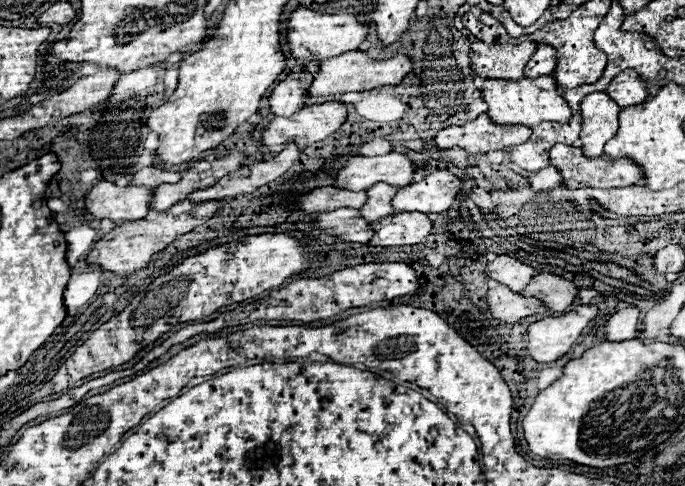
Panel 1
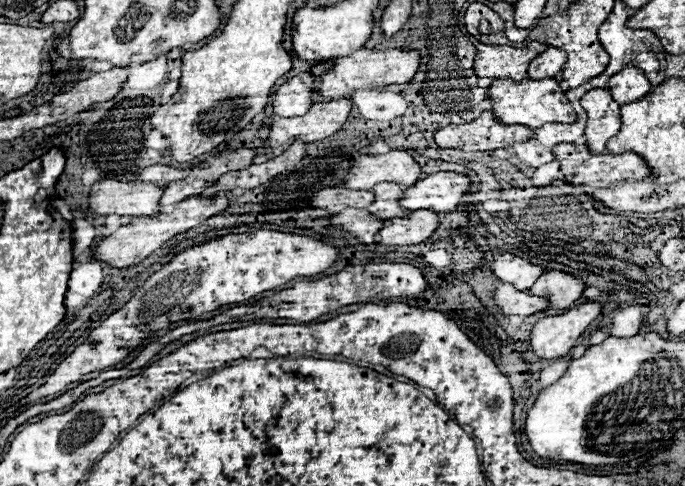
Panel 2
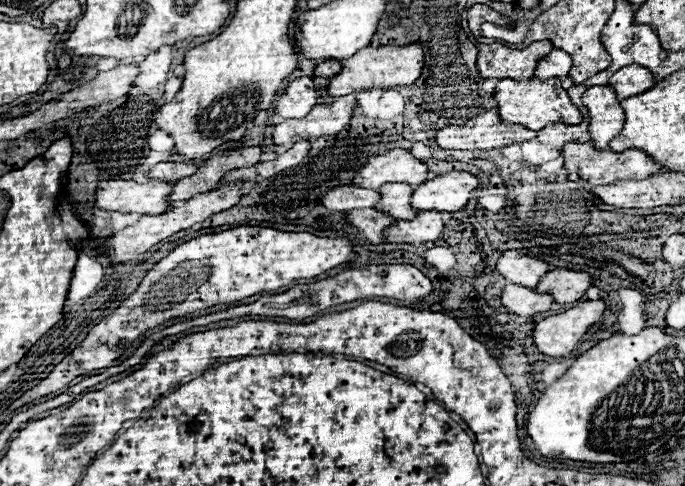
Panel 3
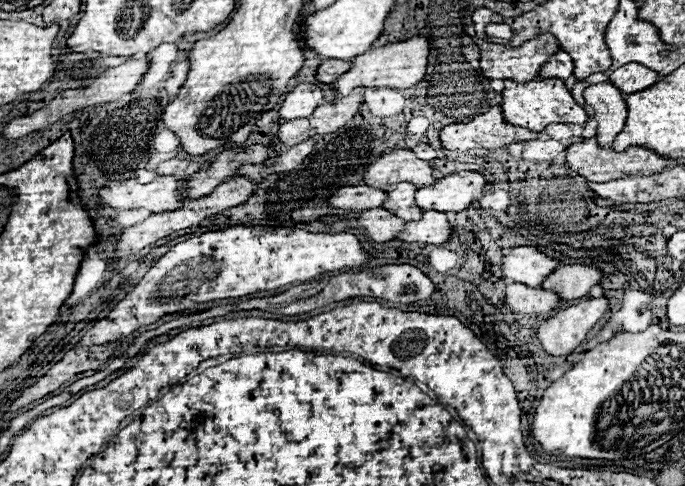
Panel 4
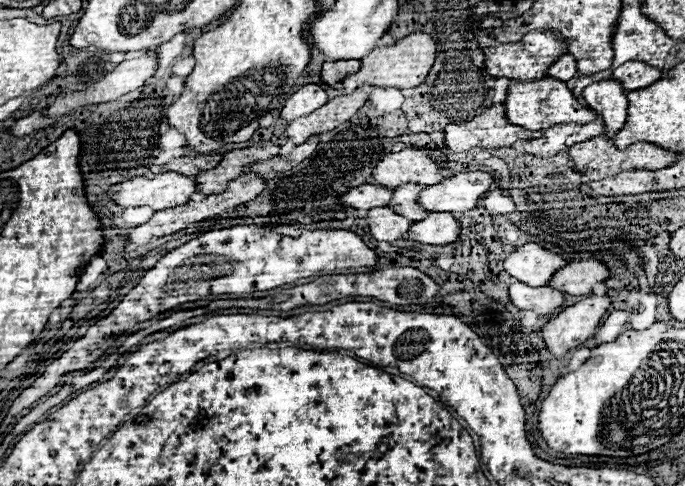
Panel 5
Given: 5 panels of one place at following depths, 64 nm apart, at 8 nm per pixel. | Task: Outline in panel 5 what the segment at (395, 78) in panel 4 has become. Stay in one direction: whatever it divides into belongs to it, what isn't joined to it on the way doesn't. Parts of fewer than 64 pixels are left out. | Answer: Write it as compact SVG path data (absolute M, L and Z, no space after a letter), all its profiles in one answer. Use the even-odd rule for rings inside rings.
M414 32L402 40L398 40L392 46L382 46L382 48L374 48L368 56L362 58L362 68L356 74L350 74L344 78L342 82L342 90L348 94L354 88L362 86L362 84L370 84L370 86L384 86L384 88L416 88L420 86L432 64L436 58L436 42L432 40L430 34L426 32Z

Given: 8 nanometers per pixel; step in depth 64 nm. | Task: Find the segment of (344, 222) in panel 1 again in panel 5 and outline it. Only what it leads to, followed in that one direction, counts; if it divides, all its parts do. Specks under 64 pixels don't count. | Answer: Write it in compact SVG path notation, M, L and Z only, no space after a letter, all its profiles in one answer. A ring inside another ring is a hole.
M384 206L384 210L368 210L366 220L372 236L382 242L394 242L402 238L402 234L412 226L412 222L400 218L400 214L394 210L388 210L388 206Z

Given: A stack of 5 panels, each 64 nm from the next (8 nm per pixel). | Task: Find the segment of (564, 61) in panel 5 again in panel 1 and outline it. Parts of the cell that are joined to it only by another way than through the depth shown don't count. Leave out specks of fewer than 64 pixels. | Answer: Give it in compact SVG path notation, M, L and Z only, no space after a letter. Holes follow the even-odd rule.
M538 44L538 50L536 54L530 58L528 66L524 68L524 76L526 78L538 78L538 76L548 76L548 74L554 74L556 70L556 50L548 44Z

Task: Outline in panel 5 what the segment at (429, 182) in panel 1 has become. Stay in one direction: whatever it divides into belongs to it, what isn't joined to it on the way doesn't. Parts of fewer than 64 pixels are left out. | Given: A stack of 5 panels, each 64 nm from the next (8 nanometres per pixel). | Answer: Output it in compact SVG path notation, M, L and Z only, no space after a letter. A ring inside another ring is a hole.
M458 172L454 178L446 178L436 186L428 186L420 192L418 202L428 212L464 214L476 208L478 200L496 180L488 172Z

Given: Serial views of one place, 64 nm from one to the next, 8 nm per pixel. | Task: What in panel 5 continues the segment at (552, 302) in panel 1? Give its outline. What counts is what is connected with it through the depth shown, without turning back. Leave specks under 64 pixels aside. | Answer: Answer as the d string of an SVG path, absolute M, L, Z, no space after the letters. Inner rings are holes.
M578 260L570 262L564 268L560 268L548 286L558 288L570 296L586 296L592 292L592 286L596 282L604 282L610 276L610 270L600 260Z

